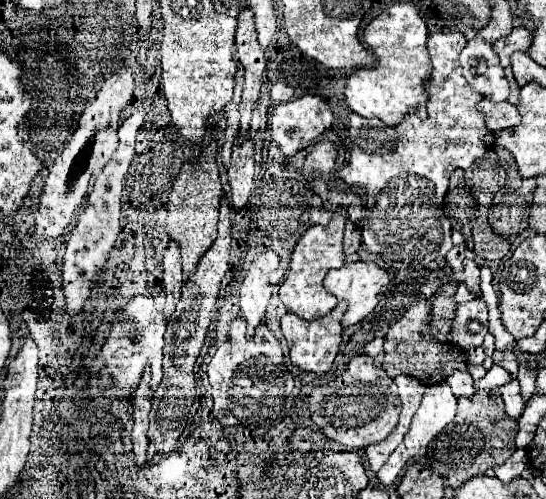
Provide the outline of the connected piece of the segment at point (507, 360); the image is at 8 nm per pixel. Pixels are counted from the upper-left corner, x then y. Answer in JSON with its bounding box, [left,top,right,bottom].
[493,349,519,377]

